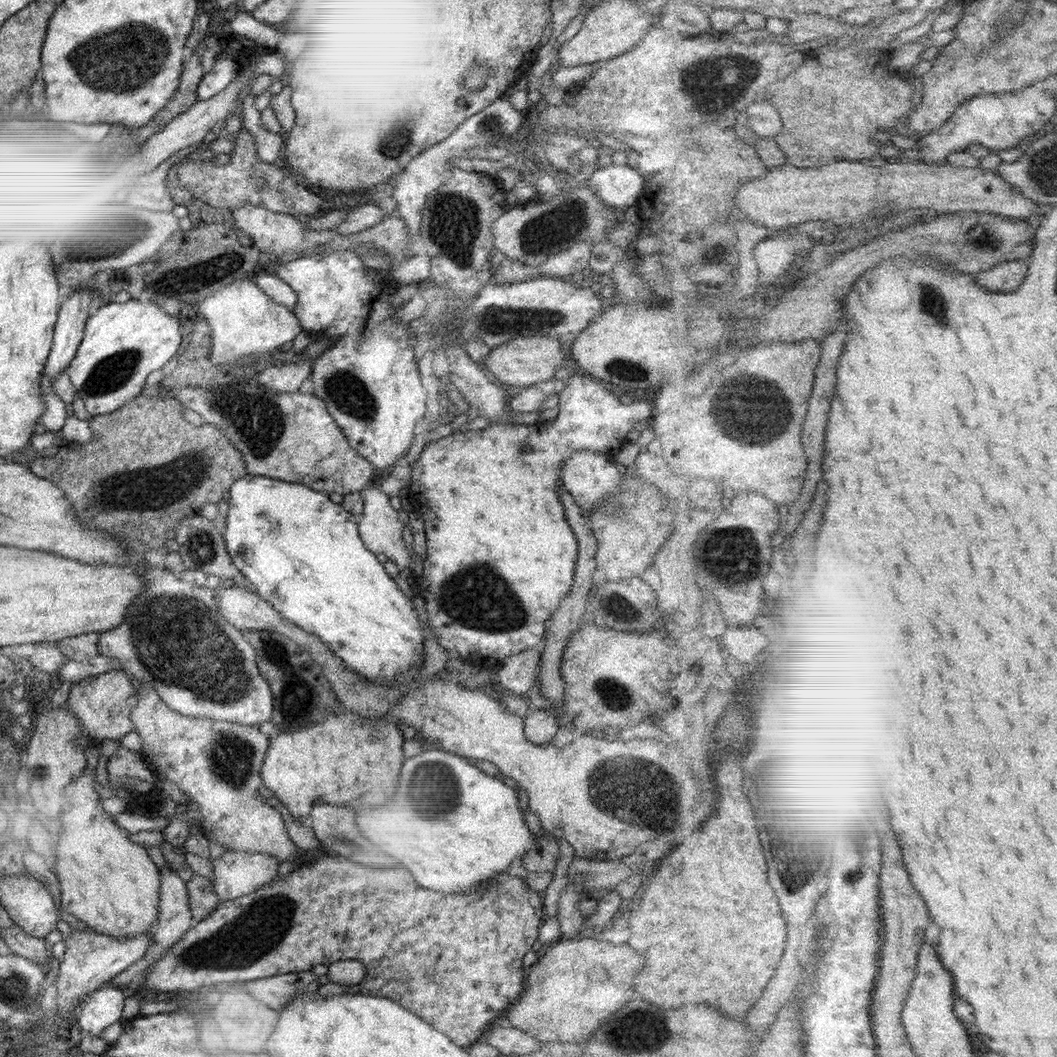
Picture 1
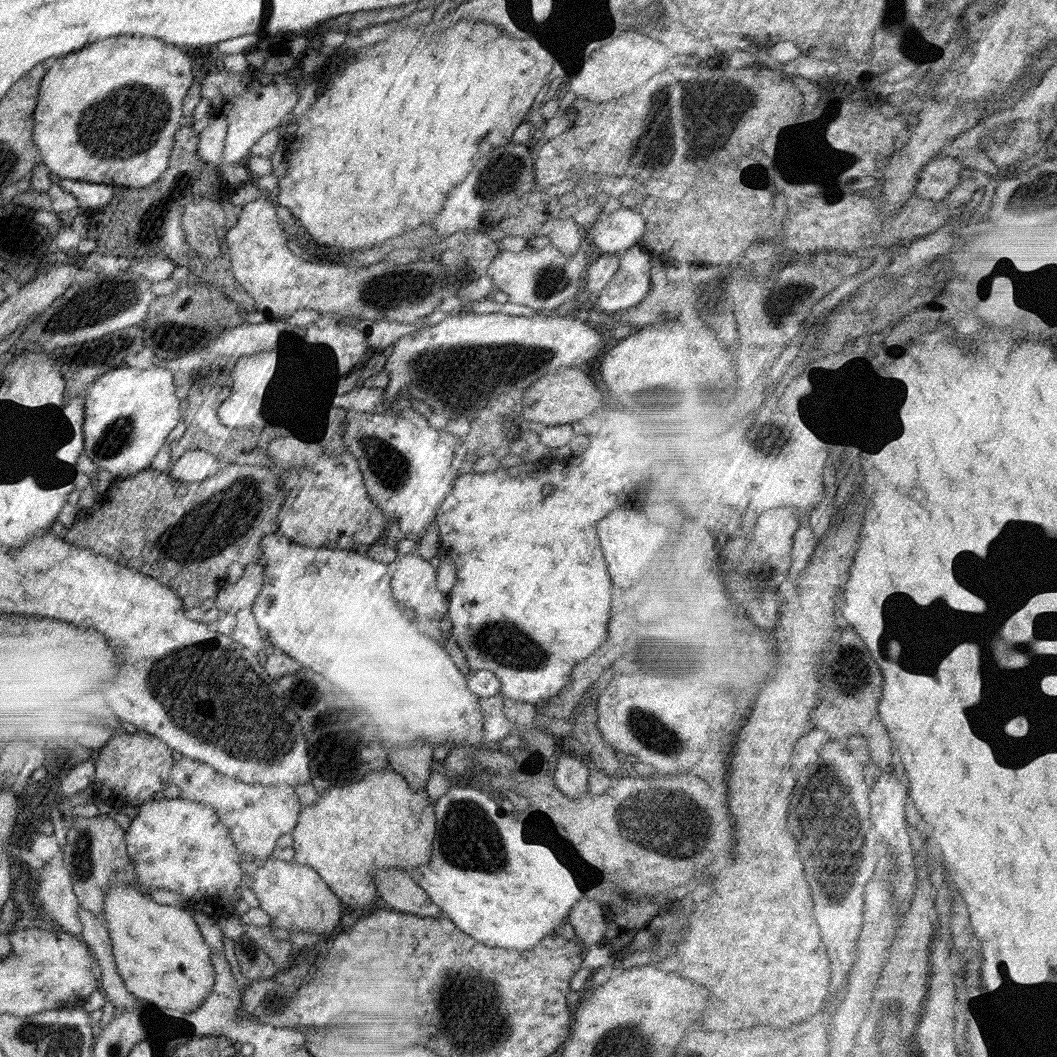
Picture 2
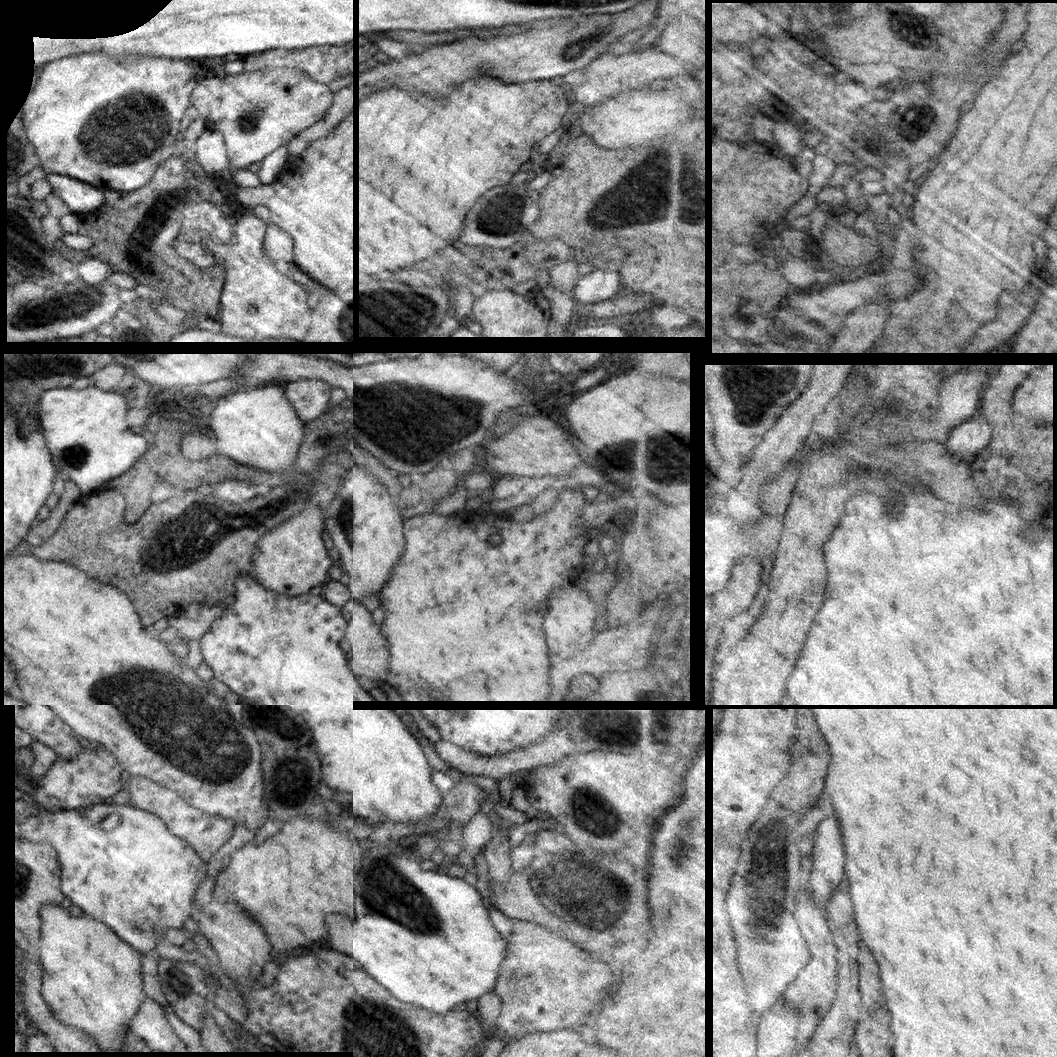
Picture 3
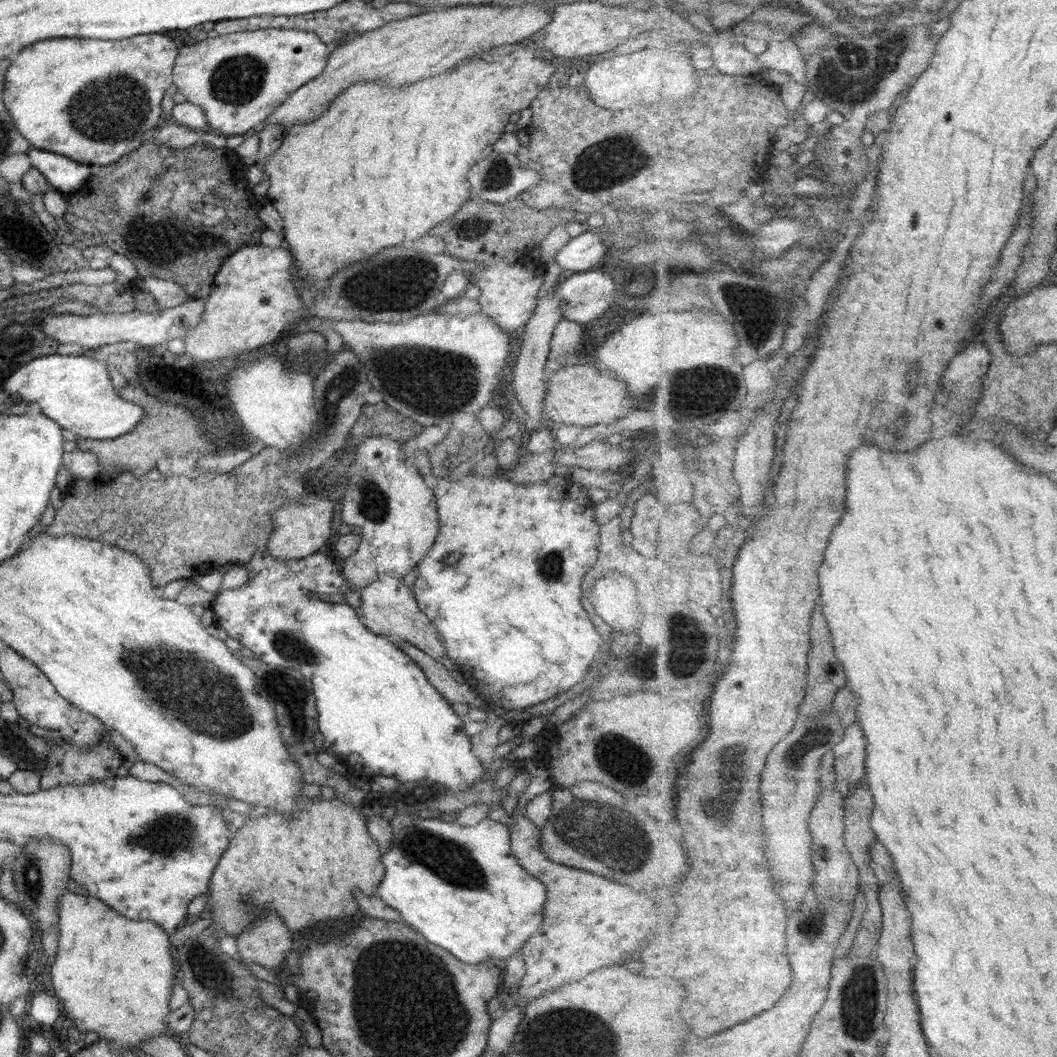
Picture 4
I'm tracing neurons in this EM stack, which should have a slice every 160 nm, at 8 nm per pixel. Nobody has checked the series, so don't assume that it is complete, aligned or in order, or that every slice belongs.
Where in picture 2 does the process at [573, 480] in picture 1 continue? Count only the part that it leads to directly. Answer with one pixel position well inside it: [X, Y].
[630, 542]

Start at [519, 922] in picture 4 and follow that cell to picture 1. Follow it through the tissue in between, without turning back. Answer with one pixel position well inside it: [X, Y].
[452, 828]

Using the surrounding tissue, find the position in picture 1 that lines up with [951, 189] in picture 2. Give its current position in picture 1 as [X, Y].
[946, 170]

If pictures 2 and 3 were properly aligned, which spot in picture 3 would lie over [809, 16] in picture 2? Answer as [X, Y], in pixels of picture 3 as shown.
[818, 103]

